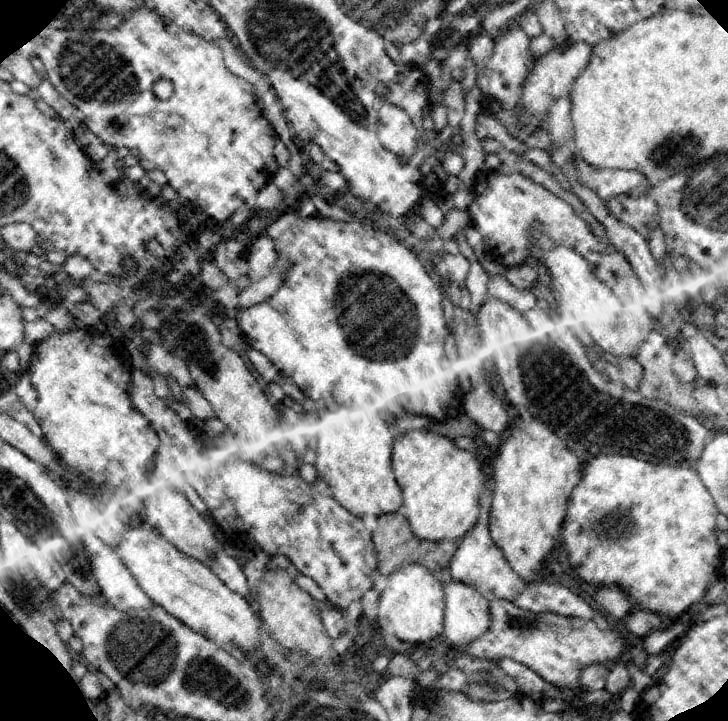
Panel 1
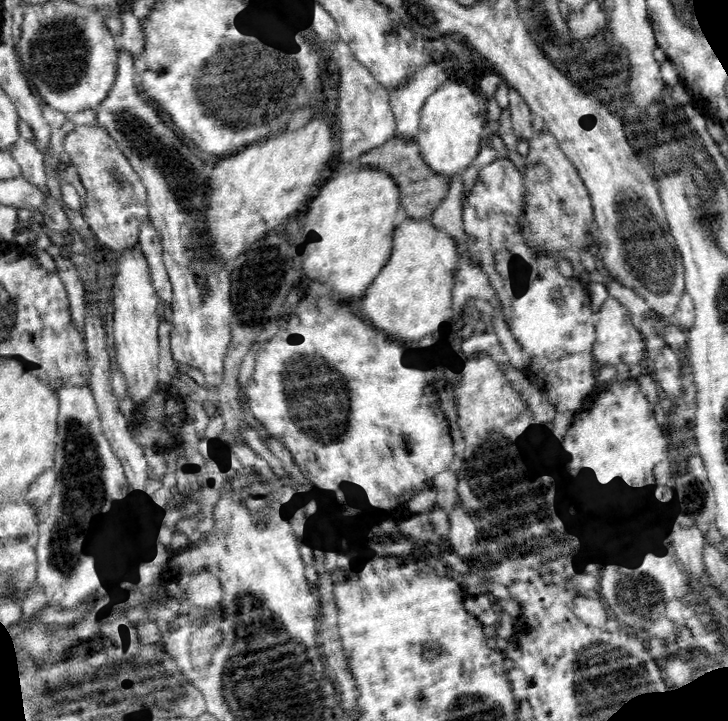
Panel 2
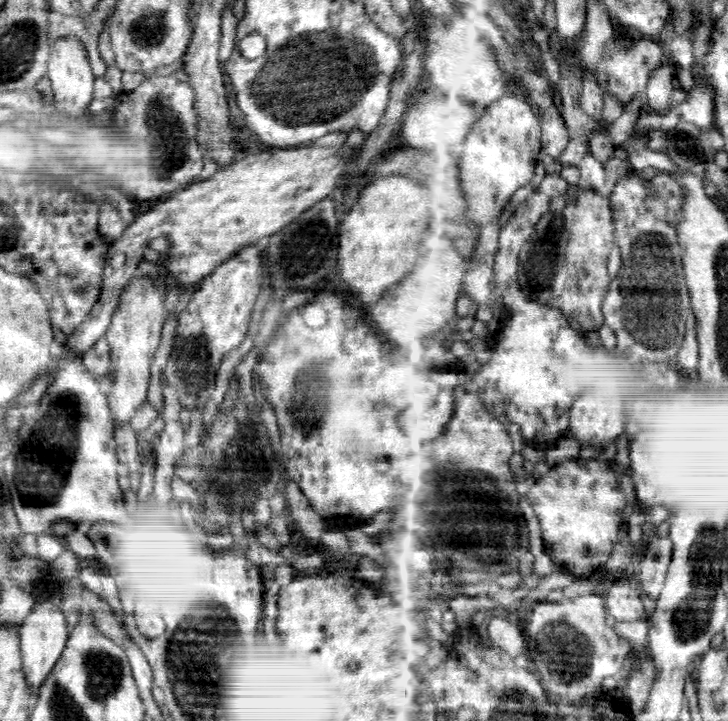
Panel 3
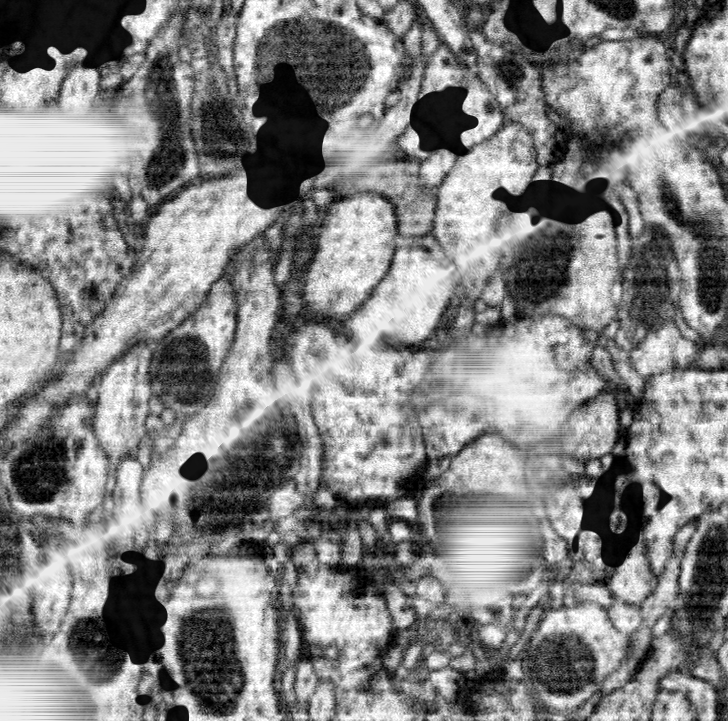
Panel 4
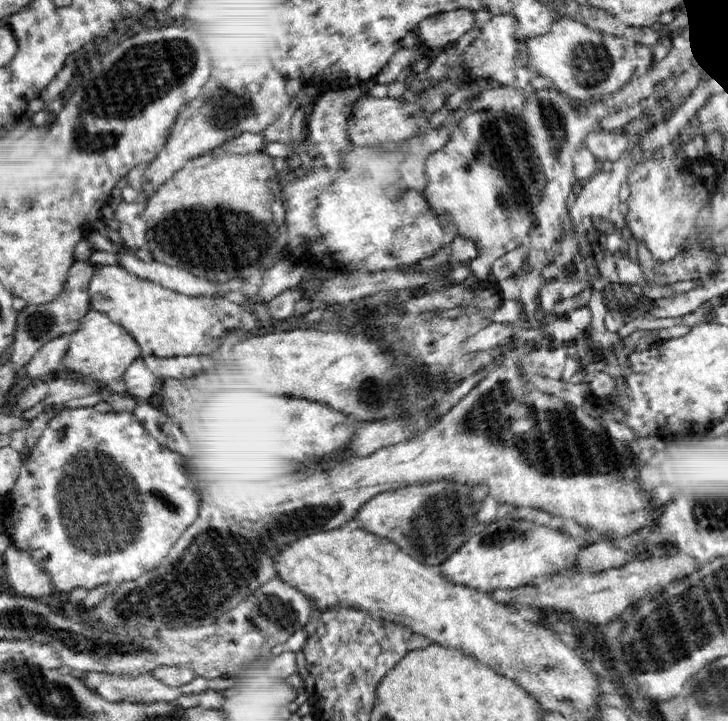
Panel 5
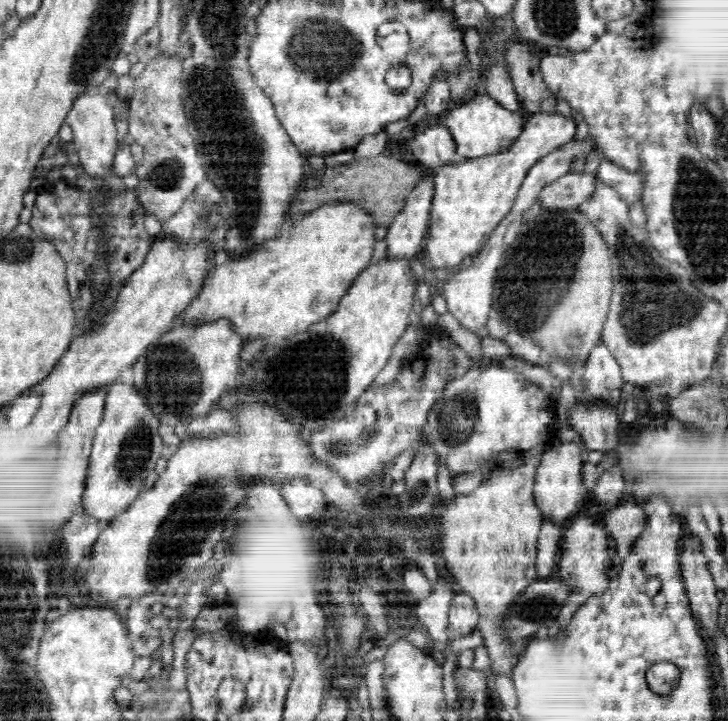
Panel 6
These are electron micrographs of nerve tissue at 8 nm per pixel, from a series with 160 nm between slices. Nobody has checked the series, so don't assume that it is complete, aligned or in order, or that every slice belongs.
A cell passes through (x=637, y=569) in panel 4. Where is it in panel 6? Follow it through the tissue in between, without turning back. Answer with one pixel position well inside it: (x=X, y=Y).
(x=625, y=524)

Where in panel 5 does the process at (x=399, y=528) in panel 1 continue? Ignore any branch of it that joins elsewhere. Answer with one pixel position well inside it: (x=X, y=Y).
(x=183, y=399)

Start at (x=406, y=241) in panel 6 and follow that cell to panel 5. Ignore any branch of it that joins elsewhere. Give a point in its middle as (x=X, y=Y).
(x=181, y=366)

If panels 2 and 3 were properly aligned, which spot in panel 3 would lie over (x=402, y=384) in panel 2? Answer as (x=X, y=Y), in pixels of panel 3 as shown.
(x=398, y=394)

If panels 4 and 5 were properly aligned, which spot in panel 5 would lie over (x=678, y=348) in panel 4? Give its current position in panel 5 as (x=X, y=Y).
(x=246, y=72)

